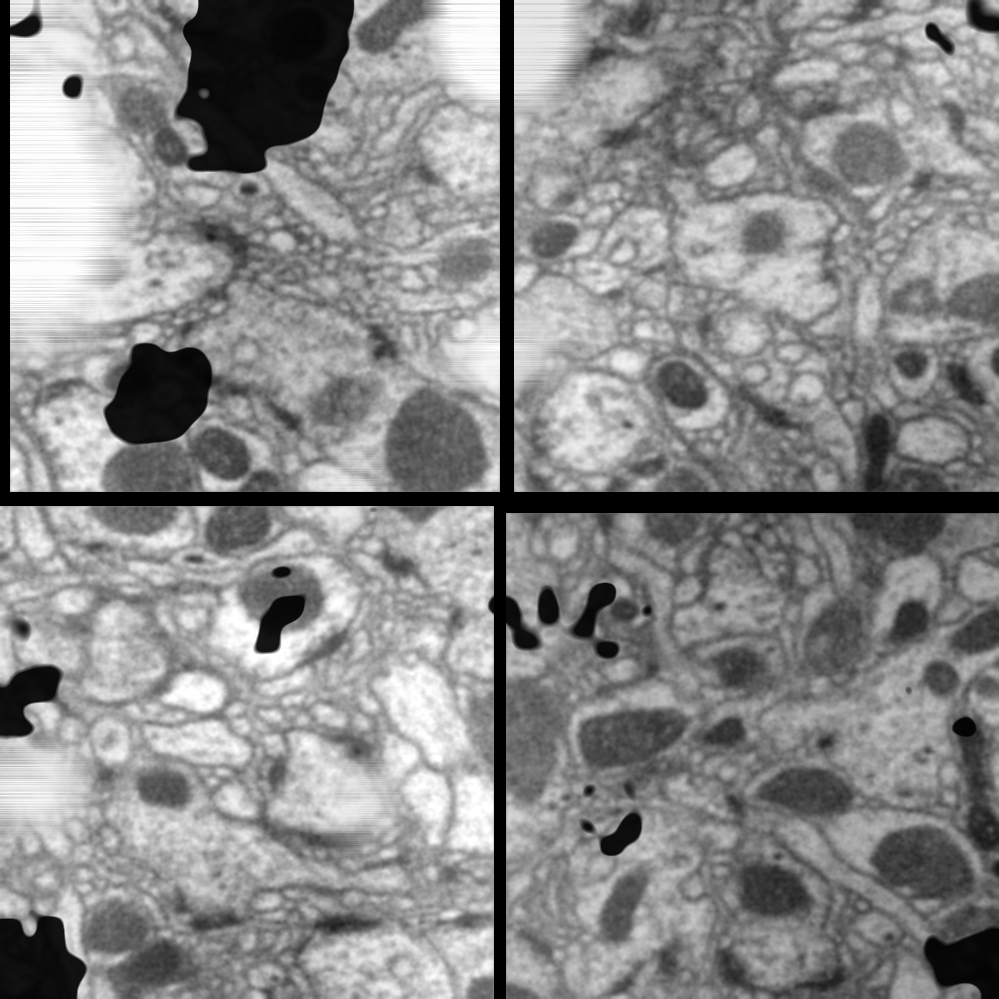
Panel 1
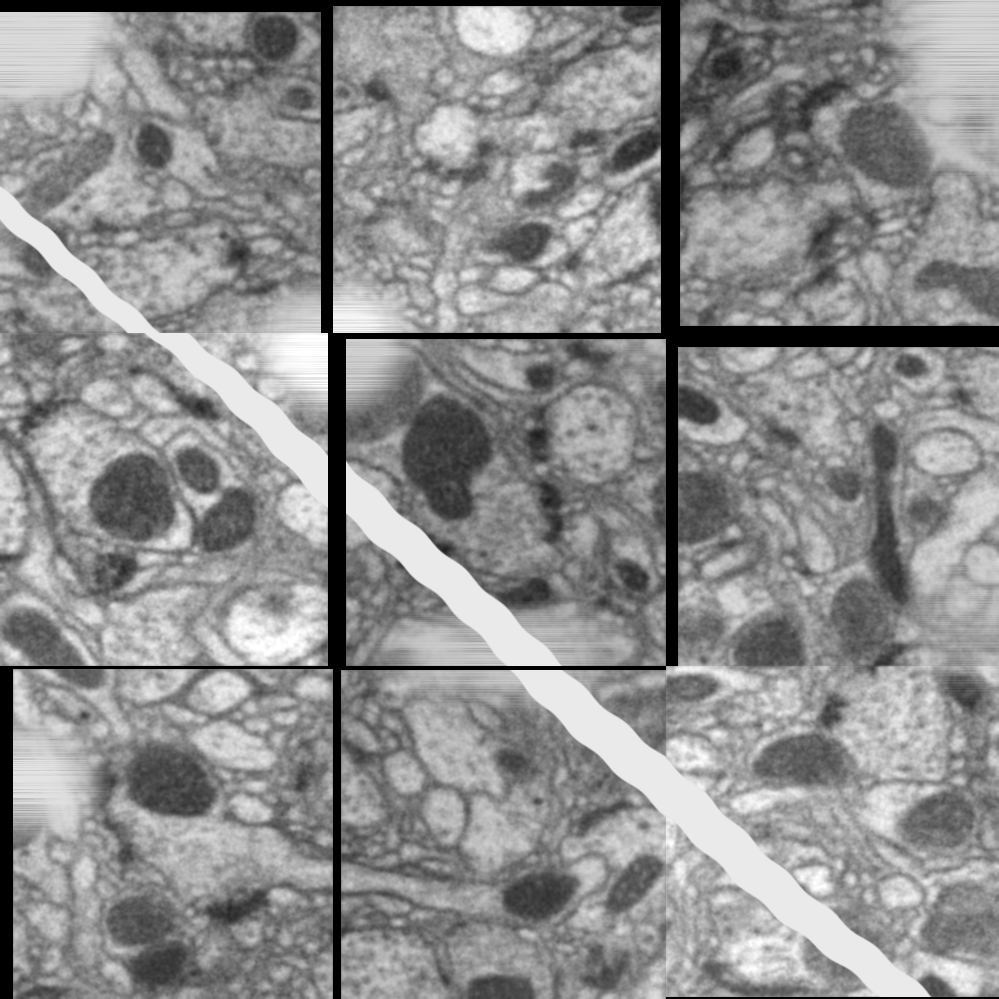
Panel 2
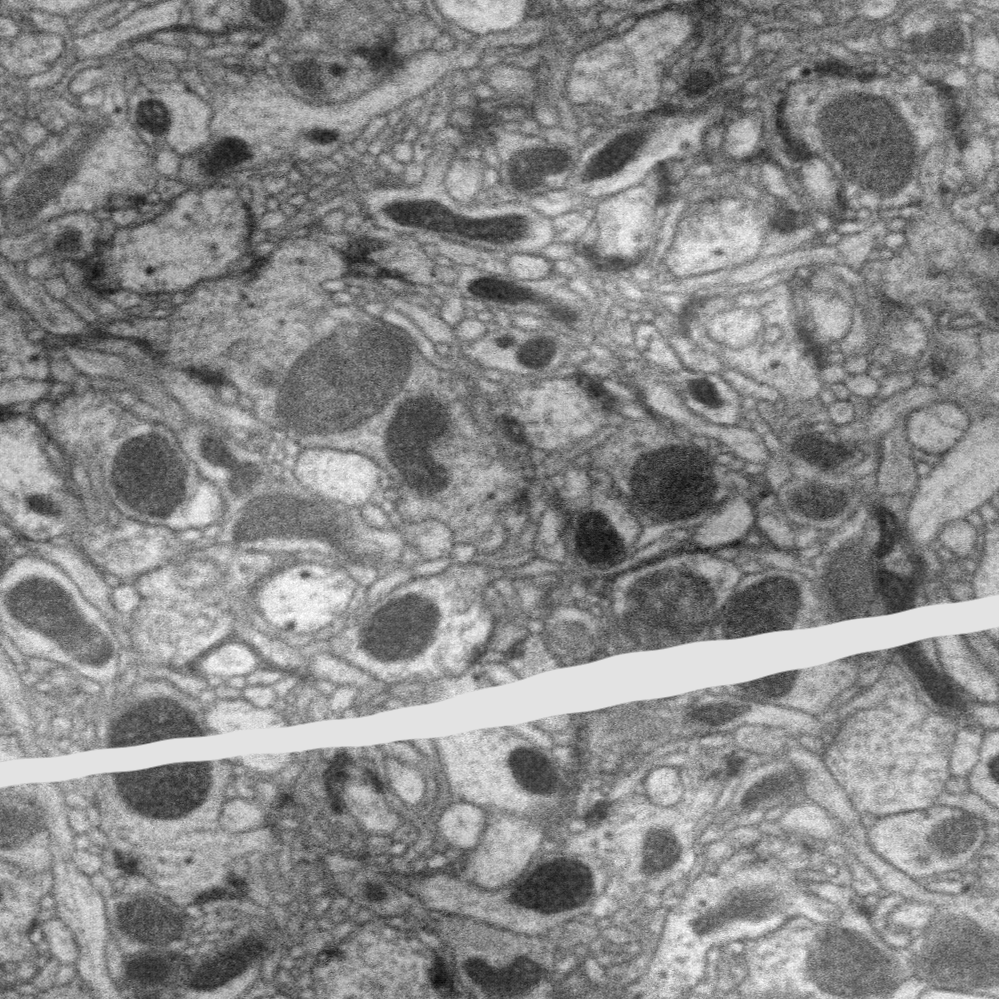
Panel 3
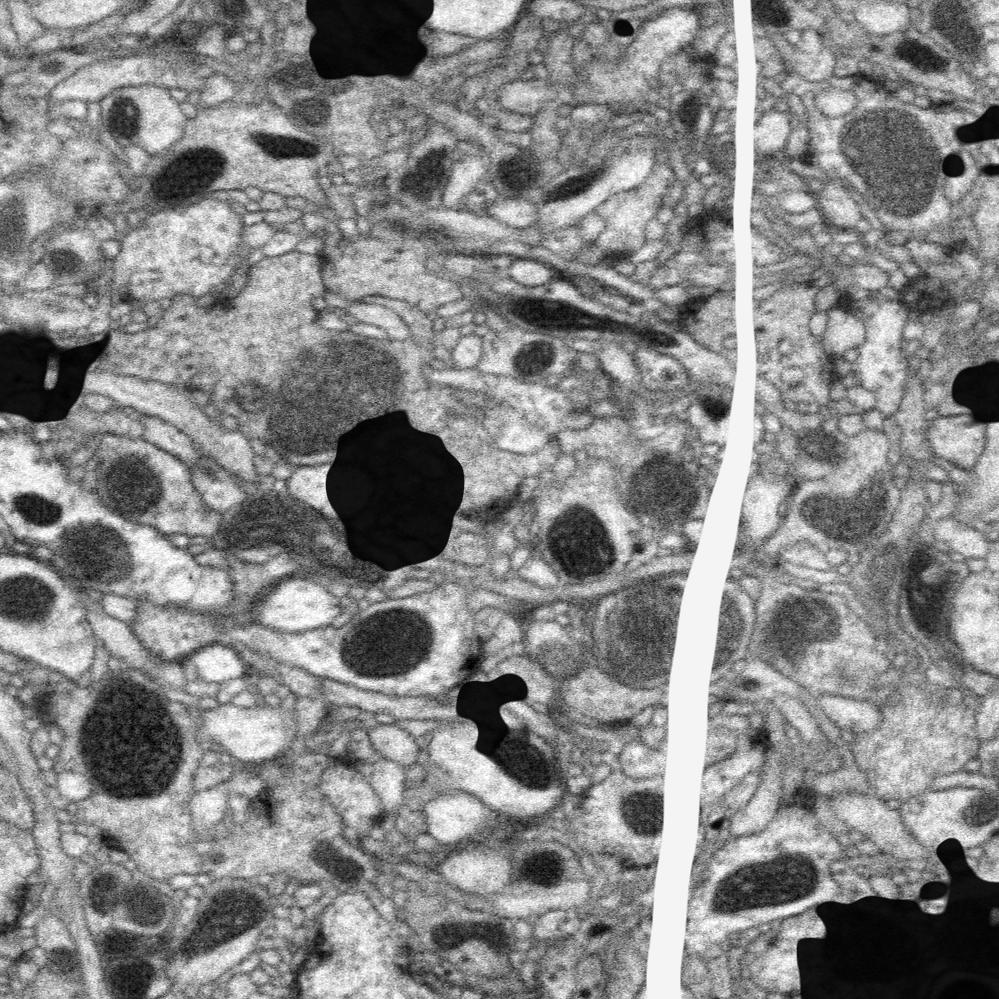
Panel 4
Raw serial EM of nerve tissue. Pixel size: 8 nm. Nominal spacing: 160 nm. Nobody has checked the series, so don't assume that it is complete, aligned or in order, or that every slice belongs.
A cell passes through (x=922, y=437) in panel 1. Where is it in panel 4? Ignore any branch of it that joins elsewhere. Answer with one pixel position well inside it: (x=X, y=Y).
(x=959, y=441)

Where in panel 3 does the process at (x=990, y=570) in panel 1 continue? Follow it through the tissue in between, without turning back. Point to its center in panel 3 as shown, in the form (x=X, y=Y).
(x=962, y=538)

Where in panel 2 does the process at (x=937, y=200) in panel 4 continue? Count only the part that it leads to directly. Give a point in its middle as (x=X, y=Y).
(x=890, y=150)

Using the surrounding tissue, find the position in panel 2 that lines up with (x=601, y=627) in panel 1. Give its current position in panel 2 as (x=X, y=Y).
(x=619, y=607)

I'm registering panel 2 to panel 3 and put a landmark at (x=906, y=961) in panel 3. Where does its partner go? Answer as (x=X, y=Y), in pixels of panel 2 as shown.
(x=913, y=931)

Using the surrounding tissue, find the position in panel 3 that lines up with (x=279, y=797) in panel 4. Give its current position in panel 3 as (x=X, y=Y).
(x=304, y=811)

